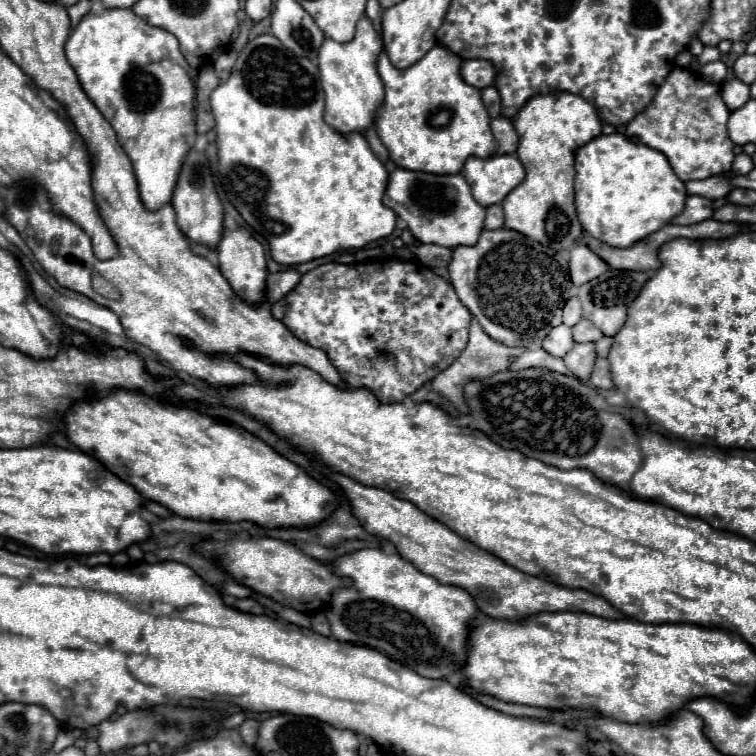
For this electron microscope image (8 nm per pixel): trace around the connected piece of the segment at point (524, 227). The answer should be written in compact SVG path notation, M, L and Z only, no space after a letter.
M573 93L537 95L513 119L519 135L517 157L525 167L525 181L503 199L505 227L519 231L553 251L565 251L583 237L575 211L575 151L601 135L601 121L593 105Z

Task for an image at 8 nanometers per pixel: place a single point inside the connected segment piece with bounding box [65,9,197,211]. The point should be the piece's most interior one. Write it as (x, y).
(135, 74)

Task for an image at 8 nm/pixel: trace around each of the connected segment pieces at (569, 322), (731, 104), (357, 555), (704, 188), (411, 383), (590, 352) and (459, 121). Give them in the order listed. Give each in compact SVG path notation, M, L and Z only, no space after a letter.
M571 297L571 299L565 303L565 307L563 307L563 323L565 323L567 327L573 327L575 323L579 323L581 317L583 317L583 315L581 315L581 303L579 303L577 297Z
M727 79L723 85L721 85L721 95L723 95L723 101L727 105L729 111L737 111L739 107L743 107L743 103L747 103L749 97L749 85L745 85L743 81L739 79Z
M361 549L351 555L343 555L335 561L335 575L351 579L349 587L339 587L331 595L331 603L325 615L331 623L331 631L337 639L347 643L359 643L373 647L401 665L415 669L423 677L443 679L459 671L465 665L465 645L469 633L469 621L479 613L473 597L459 587L443 585L431 575L423 575L413 563L405 561L399 553L383 553L381 549Z
M717 175L703 181L687 181L685 187L689 195L699 195L699 197L717 201L717 199L723 199L733 189L733 183L725 175Z
M385 259L385 261L373 261L373 263L357 263L357 265L343 265L343 263L325 263L319 265L311 271L307 271L305 275L301 275L301 281L295 285L295 289L291 289L285 295L287 301L287 309L283 315L283 323L285 327L303 343L323 349L327 353L327 357L331 359L331 363L337 367L337 371L341 373L343 381L349 387L355 389L369 389L381 403L401 403L407 395L415 393L421 385L427 385L431 379L435 379L435 375L439 375L439 371L443 371L443 367L449 367L463 351L463 347L467 347L467 339L469 339L469 321L471 321L471 313L469 309L459 301L453 285L439 277L437 273L425 269L425 267L417 267L415 263L409 261L399 261L399 259Z
M581 343L581 345L575 345L567 355L565 355L565 365L567 369L577 377L581 379L583 383L589 381L589 375L593 371L593 365L595 365L595 345L593 343Z
M437 45L433 47L423 59L419 59L415 65L407 69L397 69L391 65L385 53L381 53L377 61L377 71L385 87L385 101L379 111L377 119L377 135L381 137L383 145L387 147L391 161L397 167L409 169L409 171L427 171L435 175L453 175L461 173L463 165L469 157L487 159L495 155L495 139L489 129L489 115L481 101L479 89L467 85L459 75L461 57L451 53L449 49Z

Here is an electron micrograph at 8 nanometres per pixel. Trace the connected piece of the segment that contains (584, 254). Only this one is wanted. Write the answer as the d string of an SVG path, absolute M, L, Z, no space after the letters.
M577 243L571 249L571 261L569 261L569 275L575 287L603 275L603 271L607 271L607 263L603 263L603 259L599 259L599 255L595 255L591 251L591 247L587 247L585 243Z

